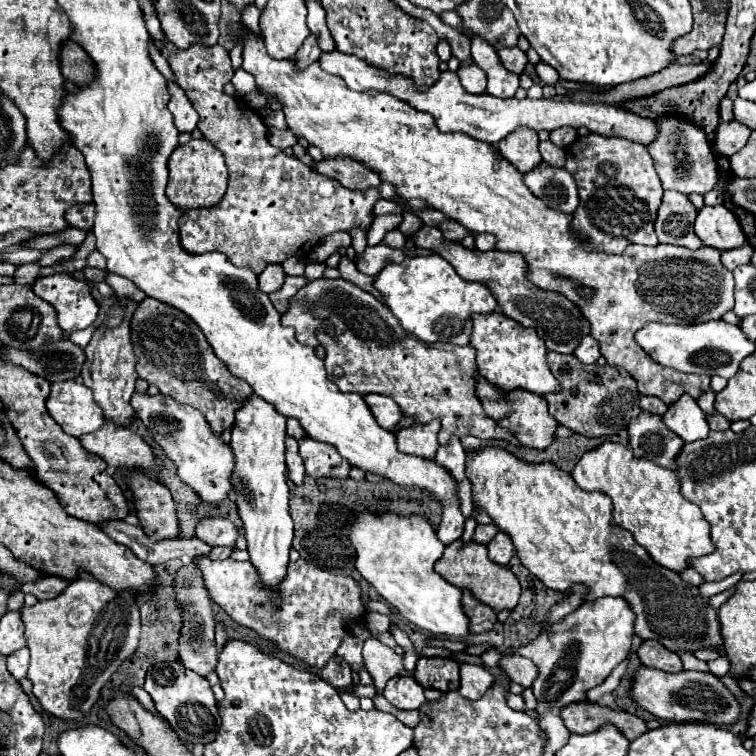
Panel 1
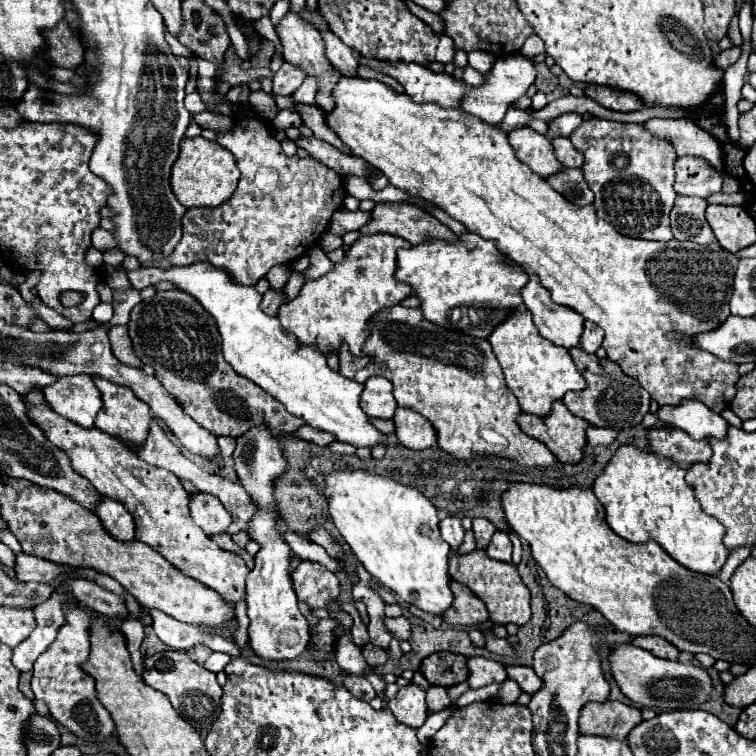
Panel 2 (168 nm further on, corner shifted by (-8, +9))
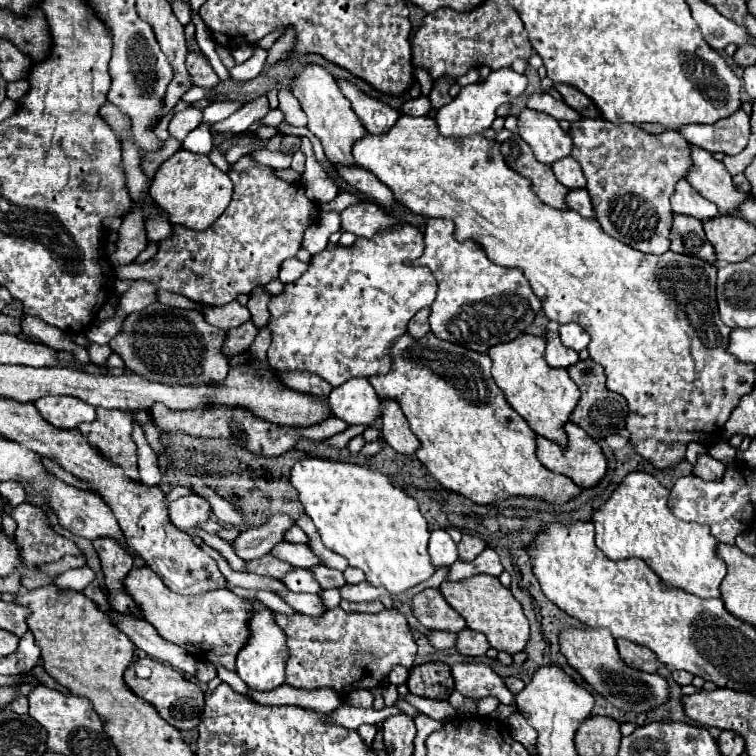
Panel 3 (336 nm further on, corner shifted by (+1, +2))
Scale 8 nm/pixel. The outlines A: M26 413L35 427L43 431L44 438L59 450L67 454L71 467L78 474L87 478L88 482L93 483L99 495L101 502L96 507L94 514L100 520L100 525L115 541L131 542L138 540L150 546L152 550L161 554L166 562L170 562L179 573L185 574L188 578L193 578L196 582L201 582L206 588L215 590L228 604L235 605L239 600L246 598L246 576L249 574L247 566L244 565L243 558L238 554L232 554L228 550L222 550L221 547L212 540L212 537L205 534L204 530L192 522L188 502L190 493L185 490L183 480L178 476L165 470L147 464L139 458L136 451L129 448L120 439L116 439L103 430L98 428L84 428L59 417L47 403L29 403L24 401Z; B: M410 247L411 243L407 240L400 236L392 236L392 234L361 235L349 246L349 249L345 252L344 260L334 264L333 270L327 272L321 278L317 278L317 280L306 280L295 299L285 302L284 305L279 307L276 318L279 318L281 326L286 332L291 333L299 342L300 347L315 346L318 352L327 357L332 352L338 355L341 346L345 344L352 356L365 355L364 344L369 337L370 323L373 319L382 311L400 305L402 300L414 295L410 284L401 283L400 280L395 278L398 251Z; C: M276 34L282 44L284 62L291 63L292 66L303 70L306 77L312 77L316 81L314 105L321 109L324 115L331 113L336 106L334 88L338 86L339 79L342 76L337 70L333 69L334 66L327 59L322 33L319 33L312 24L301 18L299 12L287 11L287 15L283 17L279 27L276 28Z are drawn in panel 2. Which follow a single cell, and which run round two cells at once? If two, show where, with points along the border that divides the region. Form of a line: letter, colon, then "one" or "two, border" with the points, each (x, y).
A: two, border (102, 497), (106, 496), (115, 499), (130, 514), (133, 521), (134, 539)
B: one
C: one

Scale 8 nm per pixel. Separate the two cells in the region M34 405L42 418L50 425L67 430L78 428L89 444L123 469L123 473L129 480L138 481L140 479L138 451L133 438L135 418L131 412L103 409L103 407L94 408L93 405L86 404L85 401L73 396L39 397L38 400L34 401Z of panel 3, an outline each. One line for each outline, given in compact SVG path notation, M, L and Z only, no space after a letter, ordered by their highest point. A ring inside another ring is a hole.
M73 396L39 397L34 405L42 418L58 429L77 429L81 424L94 421L97 416L93 405Z
M96 407L94 421L77 428L86 440L103 456L123 469L129 480L138 481L139 458L133 438L134 415L129 411Z

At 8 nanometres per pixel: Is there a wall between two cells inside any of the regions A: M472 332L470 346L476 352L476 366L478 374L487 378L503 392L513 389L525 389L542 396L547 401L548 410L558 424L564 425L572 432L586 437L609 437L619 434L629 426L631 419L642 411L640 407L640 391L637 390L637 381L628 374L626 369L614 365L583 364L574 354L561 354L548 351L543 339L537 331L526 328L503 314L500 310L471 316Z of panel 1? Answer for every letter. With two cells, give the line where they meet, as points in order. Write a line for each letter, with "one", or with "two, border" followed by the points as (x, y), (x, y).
A: two, border (548, 351), (545, 355), (546, 364), (557, 380), (559, 389), (541, 395)

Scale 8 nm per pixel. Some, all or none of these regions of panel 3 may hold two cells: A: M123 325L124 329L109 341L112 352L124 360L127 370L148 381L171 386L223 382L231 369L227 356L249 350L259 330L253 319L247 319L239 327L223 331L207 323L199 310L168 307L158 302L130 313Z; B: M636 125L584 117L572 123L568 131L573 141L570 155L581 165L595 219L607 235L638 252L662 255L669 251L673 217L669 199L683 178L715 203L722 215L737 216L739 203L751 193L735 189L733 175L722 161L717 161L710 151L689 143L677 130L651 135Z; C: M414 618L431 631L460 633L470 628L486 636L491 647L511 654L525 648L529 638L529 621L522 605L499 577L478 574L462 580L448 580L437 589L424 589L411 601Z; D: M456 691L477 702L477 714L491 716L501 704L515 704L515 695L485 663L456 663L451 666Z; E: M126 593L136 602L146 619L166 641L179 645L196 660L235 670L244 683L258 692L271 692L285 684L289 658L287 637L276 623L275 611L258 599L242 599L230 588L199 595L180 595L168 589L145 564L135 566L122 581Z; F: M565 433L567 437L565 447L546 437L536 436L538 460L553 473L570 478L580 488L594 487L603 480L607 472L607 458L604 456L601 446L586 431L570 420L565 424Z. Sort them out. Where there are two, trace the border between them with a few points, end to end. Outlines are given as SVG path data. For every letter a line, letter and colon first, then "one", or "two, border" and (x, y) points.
A: two, border (226, 331), (225, 339), (221, 346), (221, 352), (226, 356)
B: two, border (689, 143), (690, 165), (685, 177)
C: two, border (439, 588), (443, 598), (464, 619), (467, 627)
D: two, border (476, 701), (483, 696), (491, 695), (501, 703)
E: two, border (245, 599), (251, 607), (246, 628), (248, 634), (237, 653), (235, 669)
F: one

